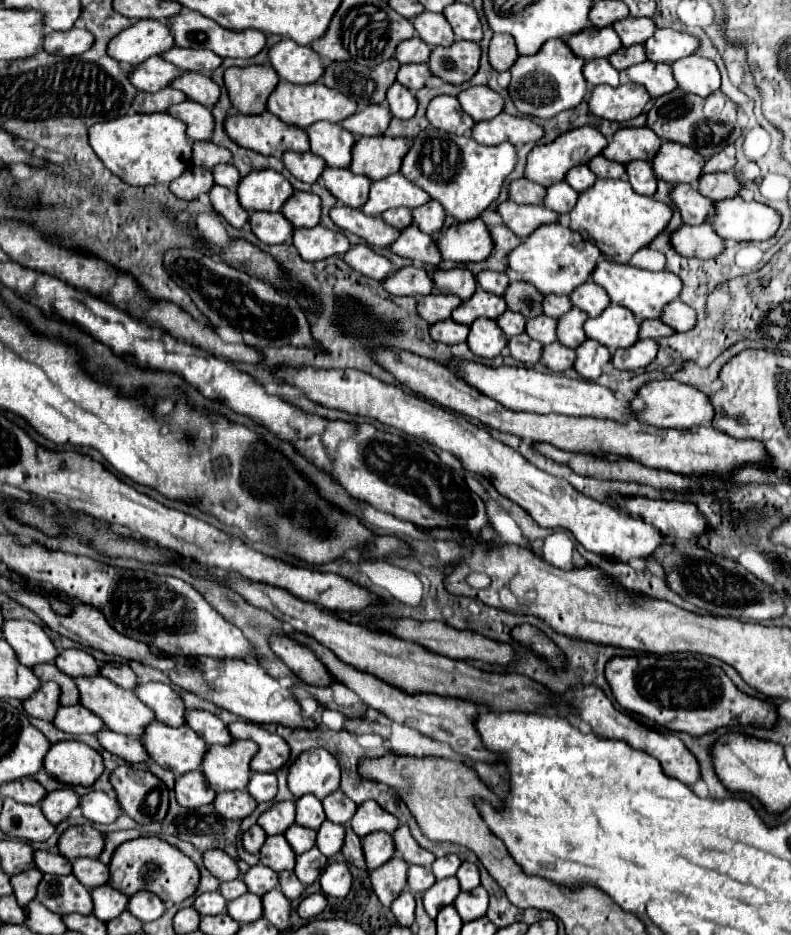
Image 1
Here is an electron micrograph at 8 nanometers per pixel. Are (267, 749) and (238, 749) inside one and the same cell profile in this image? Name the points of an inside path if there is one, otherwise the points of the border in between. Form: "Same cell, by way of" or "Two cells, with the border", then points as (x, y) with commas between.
Two cells, with the border (233, 739), (246, 739), (256, 742), (257, 752), (250, 762), (250, 768), (253, 773)

